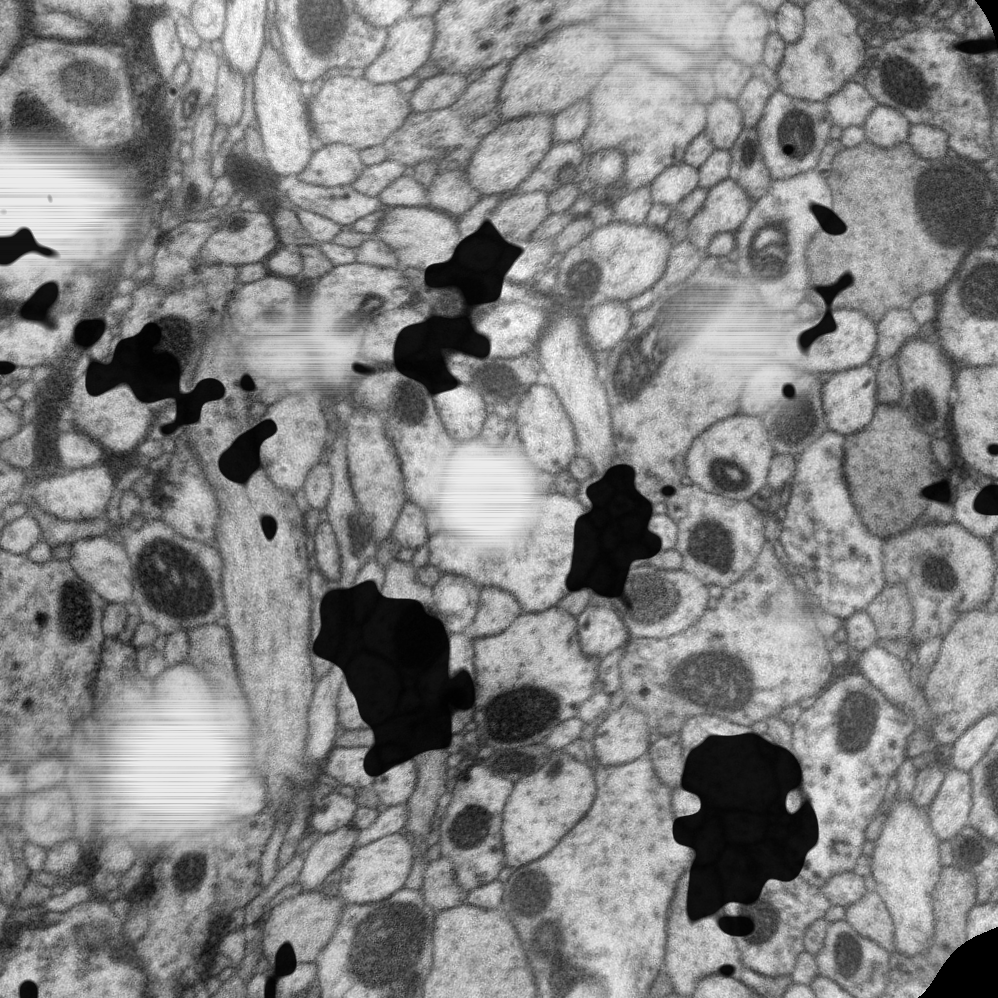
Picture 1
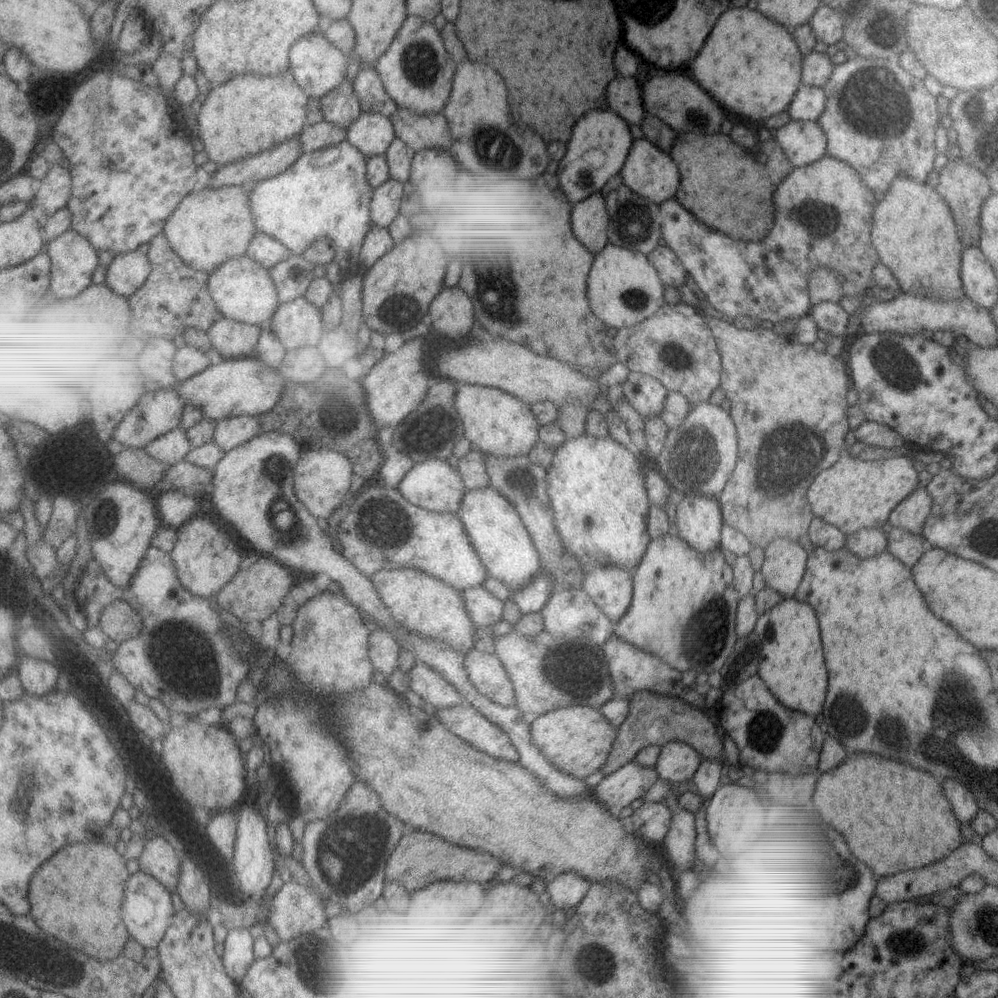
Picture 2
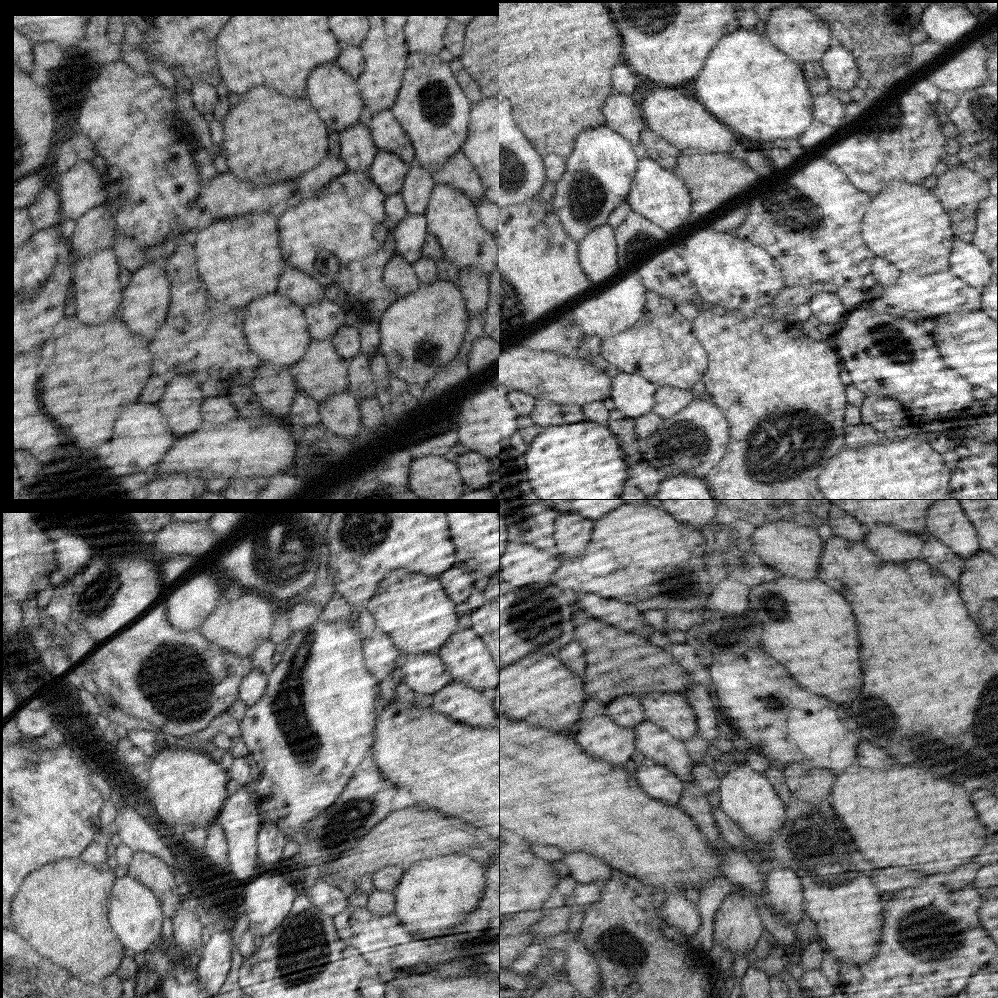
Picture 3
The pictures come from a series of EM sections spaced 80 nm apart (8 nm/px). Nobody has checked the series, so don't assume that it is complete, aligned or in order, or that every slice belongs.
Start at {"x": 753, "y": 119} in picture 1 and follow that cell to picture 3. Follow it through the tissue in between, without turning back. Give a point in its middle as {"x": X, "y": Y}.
{"x": 385, "y": 134}

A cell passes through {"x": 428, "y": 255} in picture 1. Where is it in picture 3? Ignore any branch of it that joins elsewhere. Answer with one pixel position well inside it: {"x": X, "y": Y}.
{"x": 246, "y": 449}

